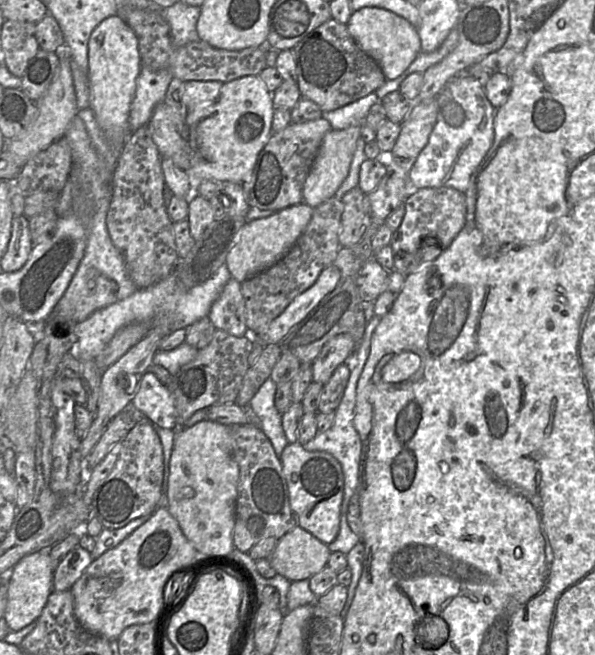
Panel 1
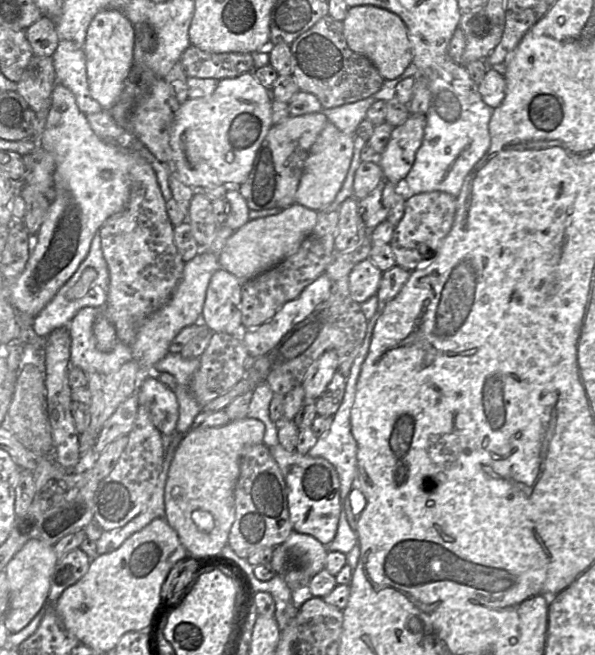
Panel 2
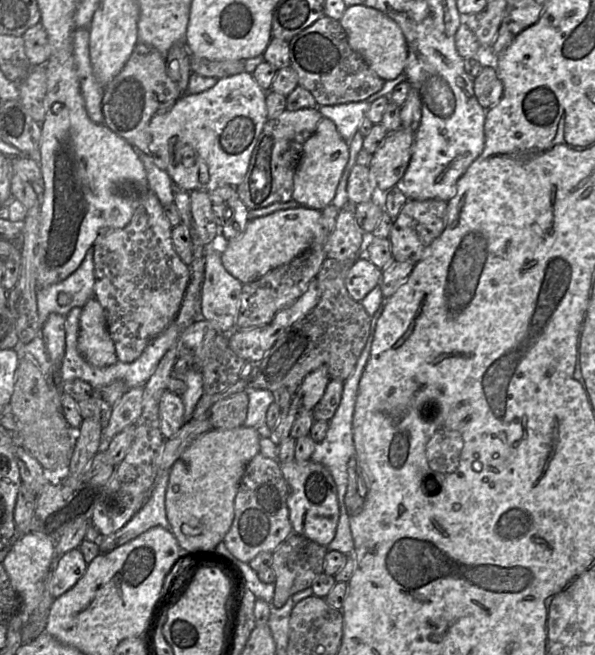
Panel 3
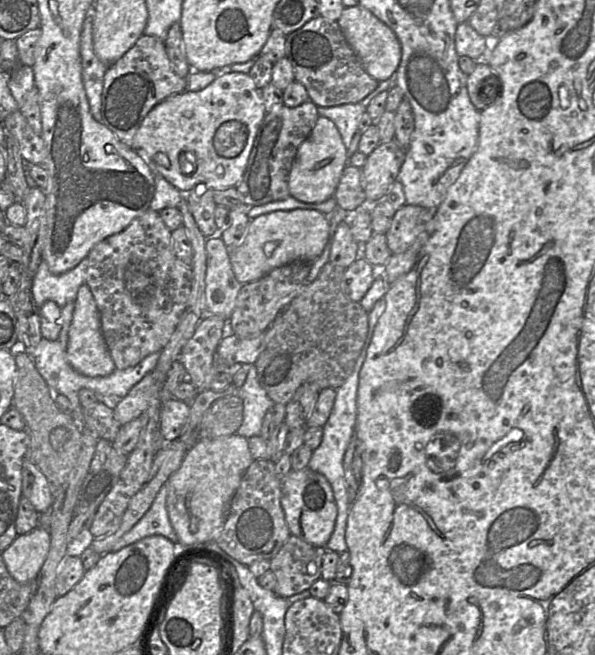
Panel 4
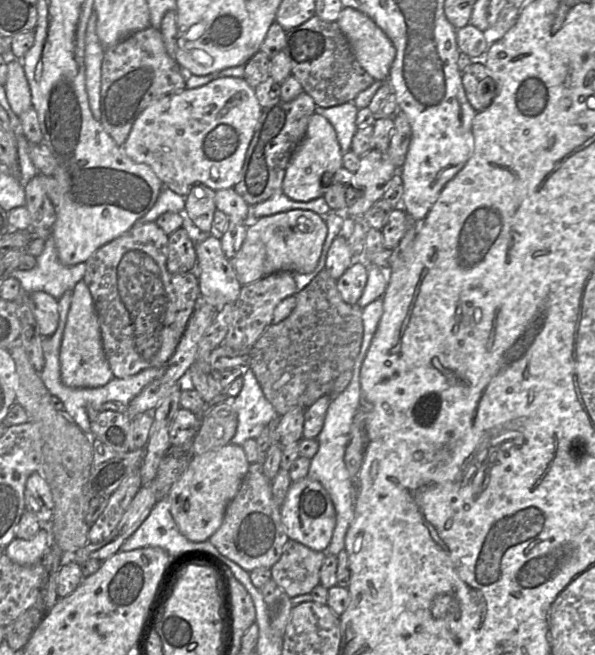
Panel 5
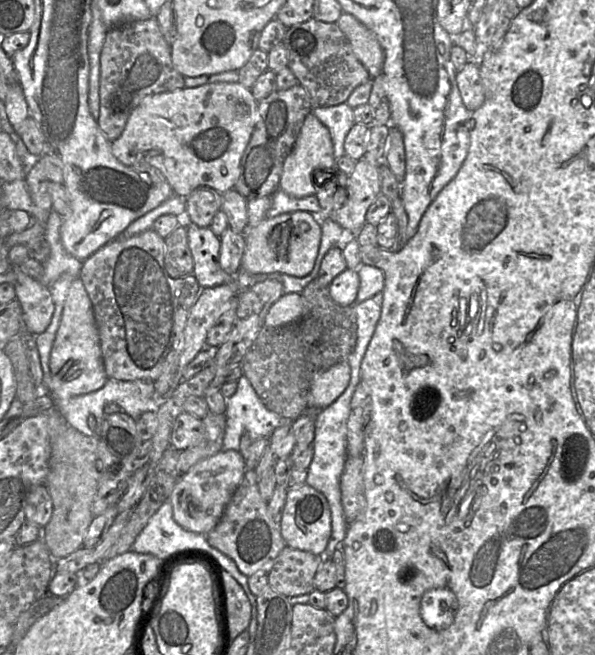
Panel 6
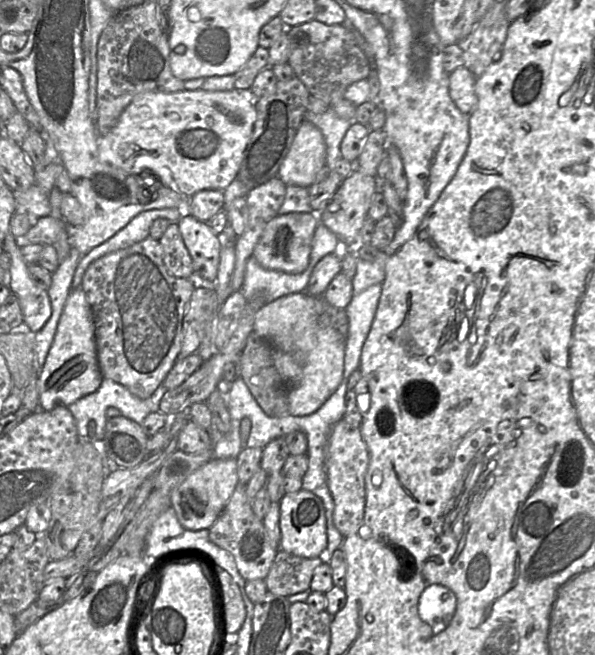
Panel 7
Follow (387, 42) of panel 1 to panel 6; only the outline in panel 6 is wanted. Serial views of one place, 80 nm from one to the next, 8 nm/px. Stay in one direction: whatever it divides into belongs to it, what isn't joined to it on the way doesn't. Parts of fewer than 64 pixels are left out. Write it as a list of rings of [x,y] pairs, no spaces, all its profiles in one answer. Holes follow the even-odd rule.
[[[343,12],[336,22],[349,40],[353,52],[373,79],[380,75],[384,64],[384,51],[375,34],[353,15]]]

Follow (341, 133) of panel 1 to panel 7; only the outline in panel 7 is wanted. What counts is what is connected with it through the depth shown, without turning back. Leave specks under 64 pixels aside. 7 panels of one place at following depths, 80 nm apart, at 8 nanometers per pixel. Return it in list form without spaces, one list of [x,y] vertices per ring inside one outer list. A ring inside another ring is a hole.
[[[303,120],[280,165],[278,177],[285,185],[308,188],[326,165],[326,143],[320,129]]]

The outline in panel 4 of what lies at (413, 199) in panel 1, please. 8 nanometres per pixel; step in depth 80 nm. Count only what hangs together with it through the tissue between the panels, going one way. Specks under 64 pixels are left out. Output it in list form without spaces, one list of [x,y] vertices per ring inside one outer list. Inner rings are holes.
[[[405,204],[399,208],[385,236],[392,254],[417,251],[427,242],[434,231],[436,209]]]

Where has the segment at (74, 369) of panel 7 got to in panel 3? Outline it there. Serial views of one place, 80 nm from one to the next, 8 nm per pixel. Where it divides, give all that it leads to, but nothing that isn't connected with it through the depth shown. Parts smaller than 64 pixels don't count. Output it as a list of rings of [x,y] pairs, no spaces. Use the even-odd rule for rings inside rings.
[[[95,297],[82,307],[78,336],[78,351],[93,366],[106,367],[118,359],[109,334],[104,310]]]

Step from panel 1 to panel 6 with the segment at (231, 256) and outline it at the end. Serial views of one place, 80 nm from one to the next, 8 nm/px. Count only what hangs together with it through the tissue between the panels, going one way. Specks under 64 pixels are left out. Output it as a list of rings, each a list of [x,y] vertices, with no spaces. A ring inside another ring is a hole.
[[[306,211],[283,213],[265,218],[256,227],[246,231],[246,245],[241,269],[251,274],[285,273],[296,277],[308,275],[315,264],[321,242],[320,218]]]

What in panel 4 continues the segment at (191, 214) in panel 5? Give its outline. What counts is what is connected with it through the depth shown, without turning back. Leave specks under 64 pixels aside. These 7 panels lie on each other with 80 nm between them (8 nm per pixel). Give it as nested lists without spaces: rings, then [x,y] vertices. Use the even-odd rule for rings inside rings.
[[[204,183],[196,184],[189,192],[183,193],[199,230],[206,237],[212,237],[216,231],[214,212],[216,203],[213,199],[213,190]]]

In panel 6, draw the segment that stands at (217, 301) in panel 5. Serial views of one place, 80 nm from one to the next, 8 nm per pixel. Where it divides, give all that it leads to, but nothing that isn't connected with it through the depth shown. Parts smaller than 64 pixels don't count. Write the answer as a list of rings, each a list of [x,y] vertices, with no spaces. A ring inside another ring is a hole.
[[[187,224],[188,245],[194,261],[193,274],[201,288],[219,286],[233,280],[220,266],[220,237],[209,227]]]

